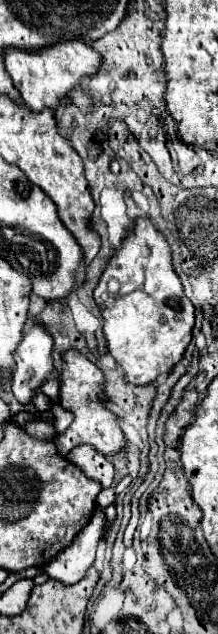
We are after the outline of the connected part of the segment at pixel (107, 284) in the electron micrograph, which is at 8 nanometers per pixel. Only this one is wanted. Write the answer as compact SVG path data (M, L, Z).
M149 219L135 223L123 247L109 259L93 295L105 319L107 351L123 367L129 383L149 385L181 361L191 341L195 307L185 297L183 285L171 267L171 251L165 237Z

